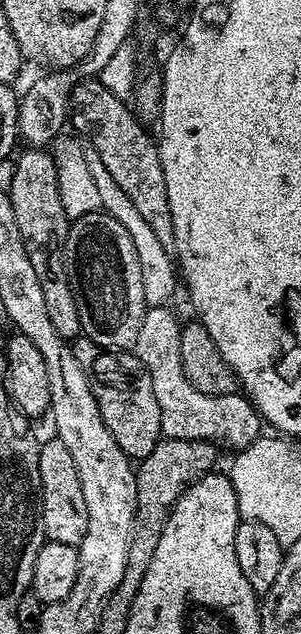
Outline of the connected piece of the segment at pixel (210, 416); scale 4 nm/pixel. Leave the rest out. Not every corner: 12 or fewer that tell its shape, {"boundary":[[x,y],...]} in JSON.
{"boundary":[[145,309],[134,347],[150,372],[161,435],[232,452],[261,437],[243,393],[186,380],[182,322]]}

